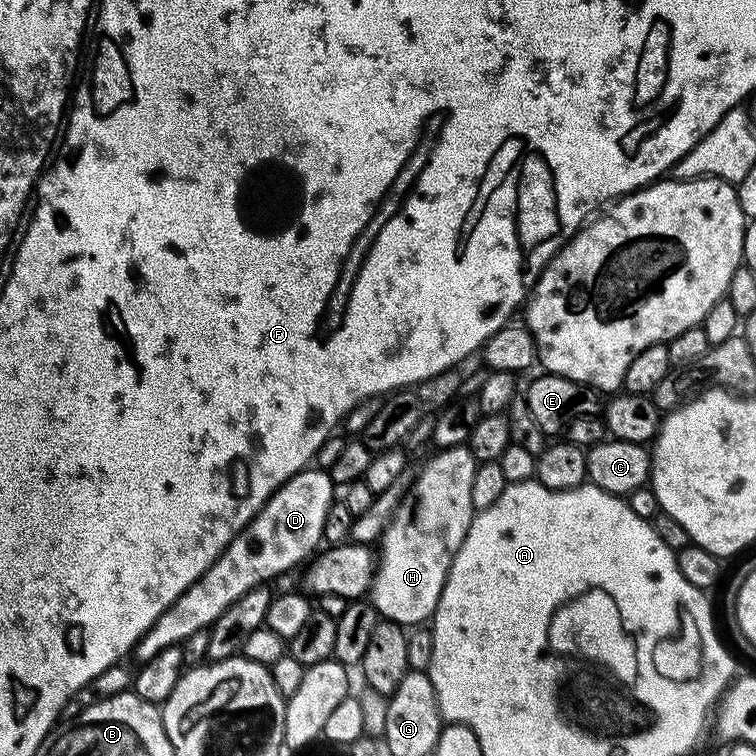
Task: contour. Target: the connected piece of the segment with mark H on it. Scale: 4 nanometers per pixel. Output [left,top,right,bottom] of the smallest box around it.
[370,446,478,626]

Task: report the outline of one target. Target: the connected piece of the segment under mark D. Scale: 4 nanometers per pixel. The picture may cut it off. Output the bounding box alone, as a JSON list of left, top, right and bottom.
[134,466,334,661]

